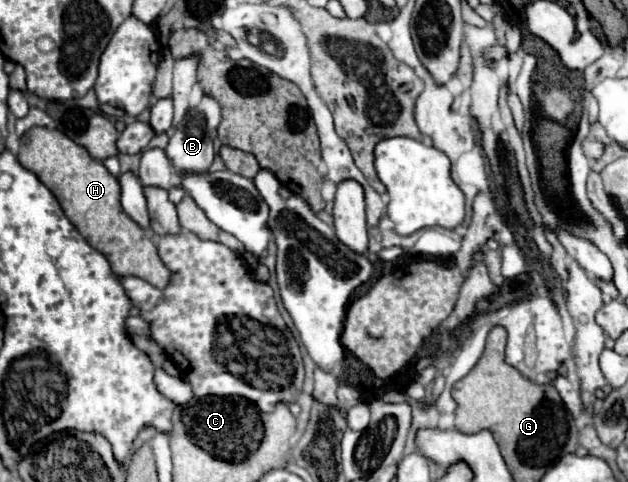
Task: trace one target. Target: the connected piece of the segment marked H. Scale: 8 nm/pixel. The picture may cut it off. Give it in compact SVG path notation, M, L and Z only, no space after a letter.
M35 126L21 136L17 158L57 196L65 216L69 216L71 224L85 236L85 240L89 240L89 244L109 260L113 274L137 276L157 288L163 288L169 282L169 270L161 262L155 244L121 208L119 180L109 174L101 162L93 160L85 148L59 130Z

